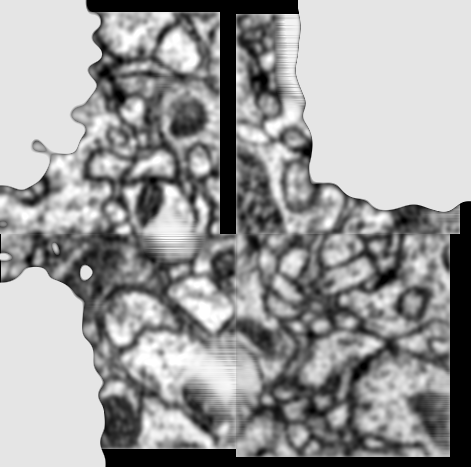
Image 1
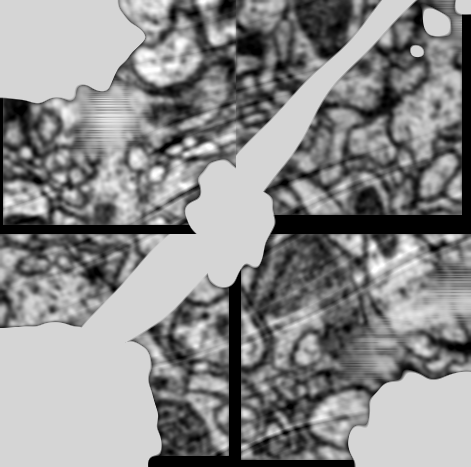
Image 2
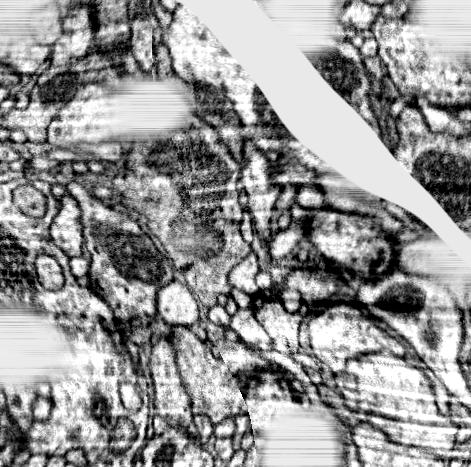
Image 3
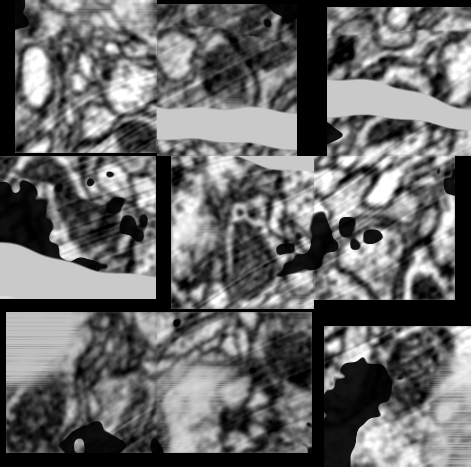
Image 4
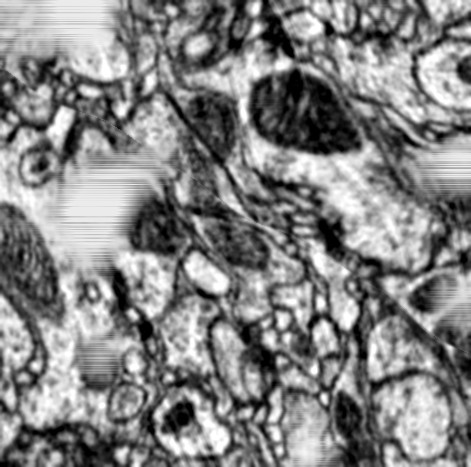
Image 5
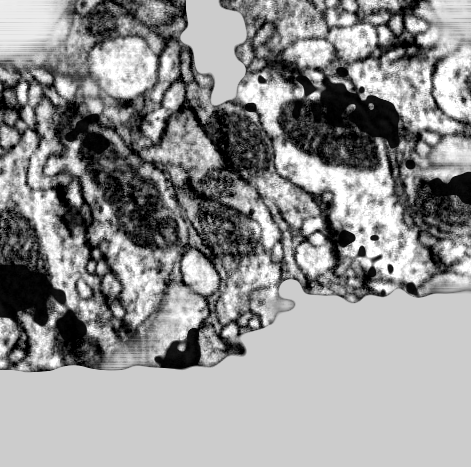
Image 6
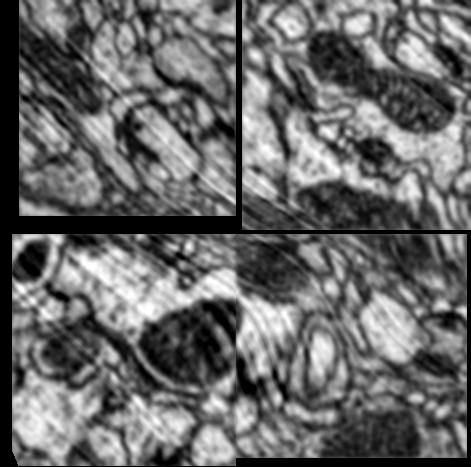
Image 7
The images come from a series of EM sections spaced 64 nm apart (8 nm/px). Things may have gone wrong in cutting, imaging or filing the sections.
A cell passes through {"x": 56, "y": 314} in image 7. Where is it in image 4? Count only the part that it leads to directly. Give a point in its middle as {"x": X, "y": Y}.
{"x": 216, "y": 299}

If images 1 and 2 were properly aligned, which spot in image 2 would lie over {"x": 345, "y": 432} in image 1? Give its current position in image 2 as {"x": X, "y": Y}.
{"x": 284, "y": 88}

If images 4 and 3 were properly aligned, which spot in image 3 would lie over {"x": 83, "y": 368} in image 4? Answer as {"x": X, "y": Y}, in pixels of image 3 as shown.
{"x": 106, "y": 198}

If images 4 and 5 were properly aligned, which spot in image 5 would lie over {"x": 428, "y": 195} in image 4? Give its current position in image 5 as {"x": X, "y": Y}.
{"x": 350, "y": 262}

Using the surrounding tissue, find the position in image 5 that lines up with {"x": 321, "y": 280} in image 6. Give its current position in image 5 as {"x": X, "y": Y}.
{"x": 343, "y": 286}

